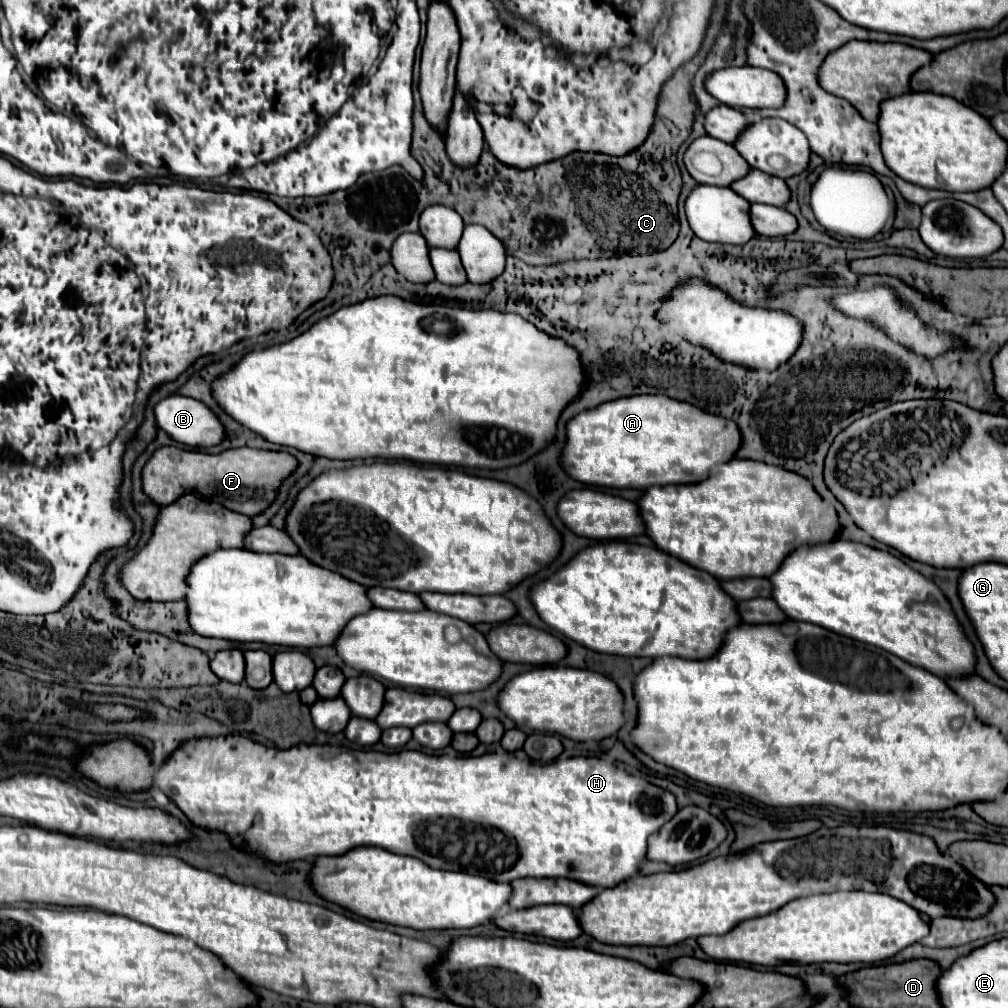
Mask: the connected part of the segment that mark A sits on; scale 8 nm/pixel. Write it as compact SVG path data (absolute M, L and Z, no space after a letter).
M628 396L604 402L596 408L582 410L566 424L566 446L562 448L560 466L564 472L584 484L608 486L608 488L638 488L644 490L654 484L690 484L704 480L710 470L726 460L732 460L736 446L740 444L740 432L734 422L726 418L704 414L688 402L678 402L668 396Z

